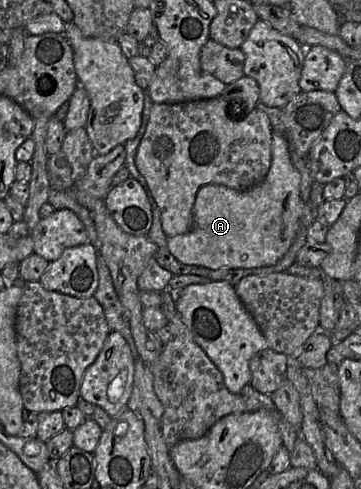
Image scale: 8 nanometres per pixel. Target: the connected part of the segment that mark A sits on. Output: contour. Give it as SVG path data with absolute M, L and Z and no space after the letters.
M274 130L271 136L271 165L262 182L245 190L220 184L207 184L198 190L193 206L192 226L183 234L167 237L168 248L178 261L209 269L257 268L276 264L287 252L301 227L306 203L300 198L301 176L292 164L287 139Z

